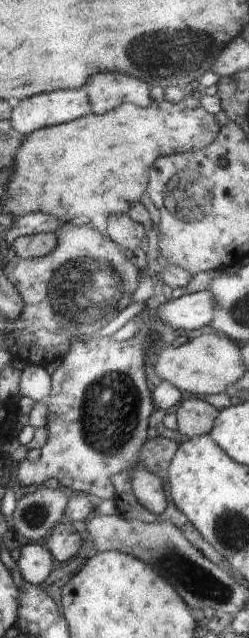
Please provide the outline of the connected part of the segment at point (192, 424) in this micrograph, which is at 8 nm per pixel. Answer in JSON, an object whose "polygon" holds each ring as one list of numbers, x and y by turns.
{"polygon":[[198,398,181,400,174,411,178,430,188,438,209,434,219,413,214,405]]}

